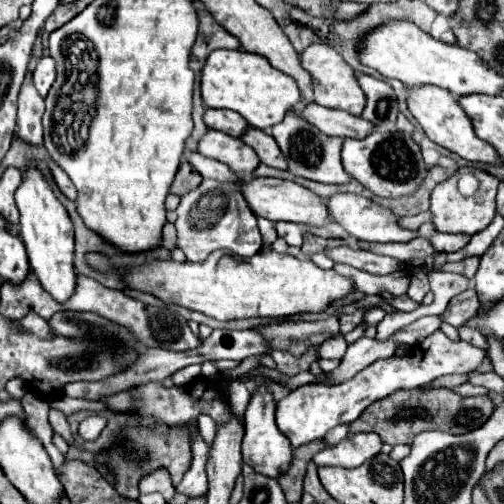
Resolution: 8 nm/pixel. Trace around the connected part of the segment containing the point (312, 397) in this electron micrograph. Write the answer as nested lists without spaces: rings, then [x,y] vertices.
[[[437,330],[435,334],[427,336],[421,346],[413,346],[403,358],[397,358],[397,356],[381,358],[379,362],[367,366],[355,378],[351,378],[343,384],[299,386],[297,390],[289,392],[277,404],[277,412],[275,412],[277,426],[289,438],[291,446],[299,448],[301,444],[323,438],[337,424],[357,420],[367,406],[393,394],[395,390],[411,390],[411,388],[423,386],[443,374],[467,374],[467,372],[475,370],[477,366],[481,366],[485,356],[487,356],[487,352],[483,348],[477,348],[465,340],[451,340],[441,330]]]

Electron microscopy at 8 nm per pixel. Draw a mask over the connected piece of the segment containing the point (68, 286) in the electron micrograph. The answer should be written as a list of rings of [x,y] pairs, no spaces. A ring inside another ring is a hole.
[[[27,162],[23,170],[23,180],[15,190],[15,202],[21,212],[21,238],[29,254],[31,270],[39,278],[41,286],[57,300],[65,302],[75,290],[75,266],[73,266],[73,222],[65,210],[65,206],[53,194],[49,182],[43,172],[35,166],[35,162]]]

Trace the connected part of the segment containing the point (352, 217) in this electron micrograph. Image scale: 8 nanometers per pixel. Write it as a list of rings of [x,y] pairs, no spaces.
[[[335,194],[331,198],[325,200],[327,204],[327,212],[329,212],[329,218],[333,218],[333,222],[337,222],[339,226],[343,226],[351,236],[359,238],[359,240],[371,240],[371,242],[409,242],[411,238],[415,238],[413,232],[409,230],[403,230],[397,226],[397,216],[363,198],[363,196],[357,196],[357,194]]]

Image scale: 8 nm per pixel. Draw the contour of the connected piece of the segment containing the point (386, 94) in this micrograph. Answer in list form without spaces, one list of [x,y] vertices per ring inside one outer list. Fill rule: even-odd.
[[[357,72],[357,78],[359,78],[359,84],[363,86],[363,92],[367,96],[367,106],[361,116],[373,124],[381,124],[383,120],[395,122],[399,108],[397,108],[397,98],[393,94],[393,88],[389,84],[385,84],[383,80],[377,80],[377,78],[361,74],[361,72]],[[381,102],[387,102],[387,114],[383,118],[377,114],[377,108]]]

